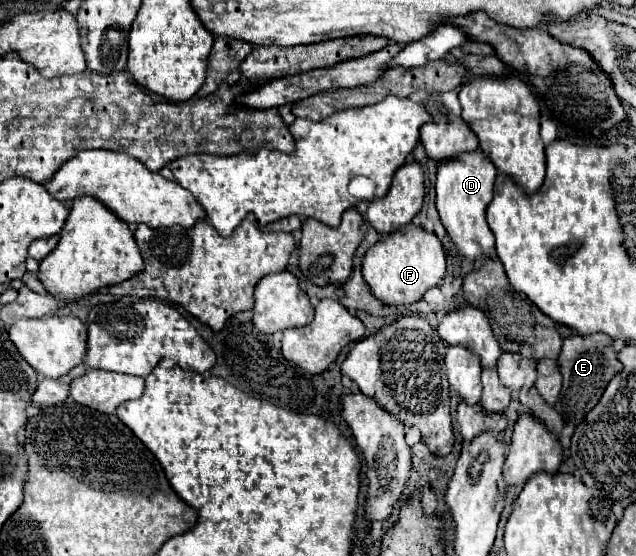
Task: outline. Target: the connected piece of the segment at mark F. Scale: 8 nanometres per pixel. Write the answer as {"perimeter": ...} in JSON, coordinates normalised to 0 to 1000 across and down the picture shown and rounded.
{"perimeter":[[[640,403],[640,406],[627,410],[627,417],[618,417],[612,428],[596,432],[593,439],[586,439],[577,450],[577,457],[571,464],[571,500],[583,514],[583,525],[596,543],[602,543],[608,550],[646,547],[646,543],[662,540],[662,532],[675,518],[687,514],[700,500],[700,453],[697,453],[693,435],[687,432],[684,421],[675,421],[675,417],[668,417],[665,410],[659,410],[653,403]]]}

